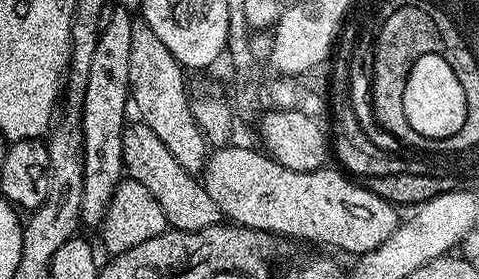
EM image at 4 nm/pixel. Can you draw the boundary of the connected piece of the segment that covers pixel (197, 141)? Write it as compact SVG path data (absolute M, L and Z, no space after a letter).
M134 20L131 27L131 79L129 80L129 96L132 108L137 109L140 124L151 127L159 140L167 146L167 151L175 155L175 159L188 173L197 175L205 168L209 160L211 146L205 140L204 133L197 125L191 104L191 93L185 90L186 70L167 51L167 47L159 40L159 35L147 27L143 20Z

